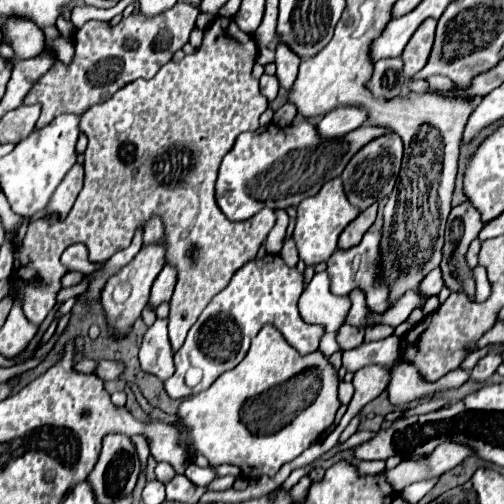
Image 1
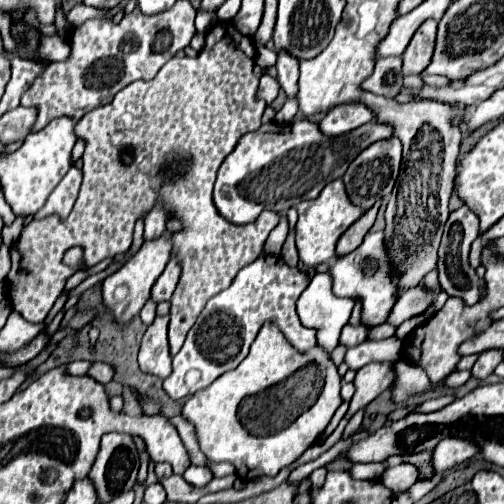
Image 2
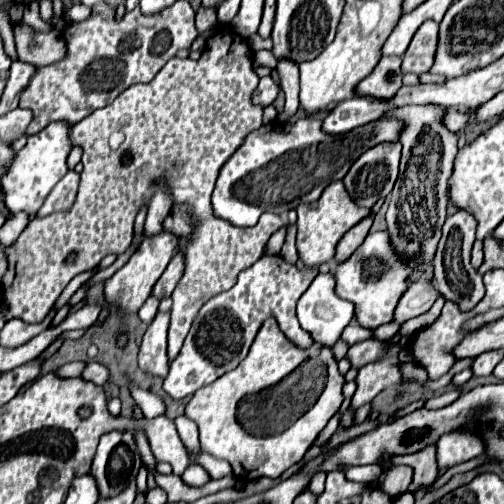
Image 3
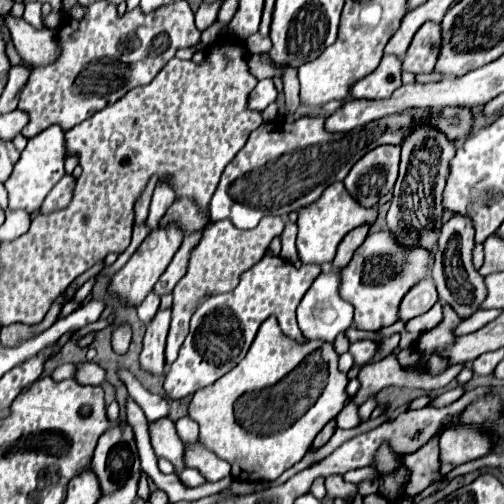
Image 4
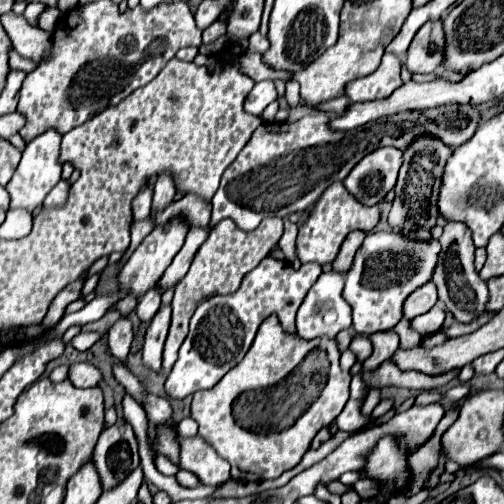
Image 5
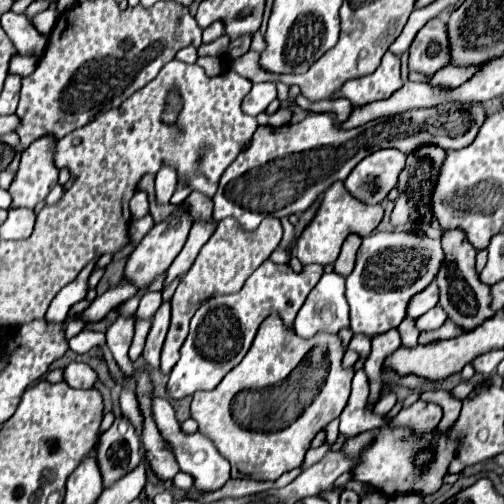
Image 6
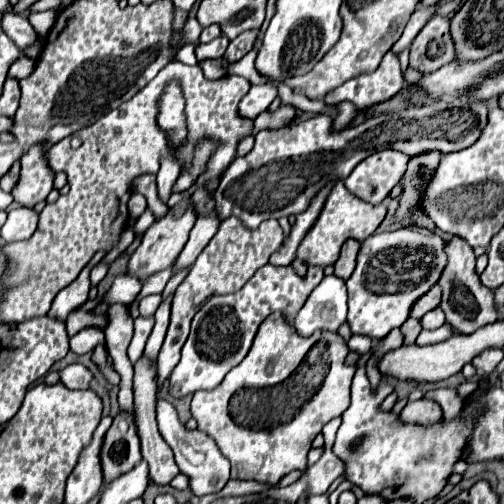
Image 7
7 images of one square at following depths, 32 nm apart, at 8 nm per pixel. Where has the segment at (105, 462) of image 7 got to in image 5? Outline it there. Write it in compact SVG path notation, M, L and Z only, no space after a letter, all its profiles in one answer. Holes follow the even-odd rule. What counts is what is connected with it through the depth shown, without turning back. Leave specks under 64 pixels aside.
M118 420L106 428L94 448L94 464L102 480L102 488L114 488L128 472L140 466L138 440L126 420Z

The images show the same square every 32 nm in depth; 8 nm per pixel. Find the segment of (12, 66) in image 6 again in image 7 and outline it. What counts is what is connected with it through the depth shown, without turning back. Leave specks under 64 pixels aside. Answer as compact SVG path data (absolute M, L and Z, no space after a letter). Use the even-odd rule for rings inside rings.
M24 56L24 58L19 58L10 66L8 71L8 77L17 78L21 80L28 77L35 68L36 61Z

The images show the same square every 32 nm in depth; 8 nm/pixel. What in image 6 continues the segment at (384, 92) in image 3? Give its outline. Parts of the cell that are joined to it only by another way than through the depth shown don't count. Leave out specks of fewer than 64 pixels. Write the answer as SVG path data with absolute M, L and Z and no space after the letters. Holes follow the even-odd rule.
M386 52L376 72L348 80L336 94L330 96L330 100L348 98L354 106L366 106L370 102L390 98L396 90L402 88L402 84L404 82L400 78L400 58L392 52Z

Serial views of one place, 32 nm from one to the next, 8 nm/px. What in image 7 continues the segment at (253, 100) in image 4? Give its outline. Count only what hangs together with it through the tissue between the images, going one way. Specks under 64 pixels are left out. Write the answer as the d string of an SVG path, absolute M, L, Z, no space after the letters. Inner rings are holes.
M258 84L258 86L252 86L250 92L240 100L238 114L242 118L254 120L260 112L268 110L268 106L272 104L272 100L276 96L278 96L278 92L276 92L276 86L274 84Z

